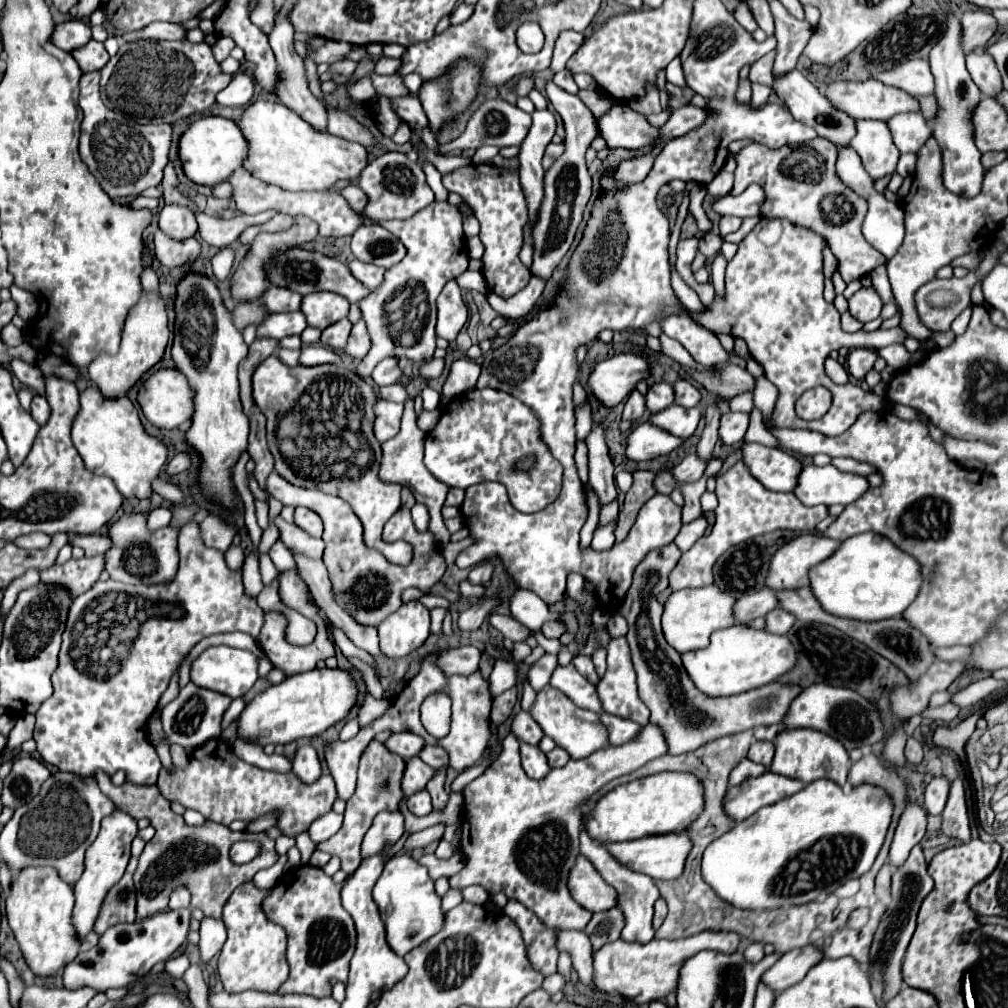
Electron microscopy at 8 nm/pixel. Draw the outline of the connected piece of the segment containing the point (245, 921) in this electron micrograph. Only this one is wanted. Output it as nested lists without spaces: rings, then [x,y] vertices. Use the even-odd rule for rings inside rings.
[[[252,883],[242,885],[242,889],[236,889],[224,905],[222,921],[228,939],[218,957],[218,979],[228,993],[240,993],[246,989],[276,993],[282,981],[286,981],[286,935],[282,933],[282,927],[270,925],[270,921],[262,917],[262,897],[266,897],[266,893],[270,891],[260,891]]]

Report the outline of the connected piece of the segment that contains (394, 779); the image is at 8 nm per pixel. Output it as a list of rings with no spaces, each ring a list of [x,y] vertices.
[[[372,739],[368,743],[368,747],[364,749],[364,753],[360,757],[360,767],[358,767],[356,791],[346,801],[344,823],[334,837],[330,837],[328,841],[318,845],[320,851],[326,851],[330,855],[338,855],[342,859],[342,871],[344,873],[354,873],[358,869],[358,865],[360,865],[360,845],[362,845],[362,837],[366,835],[366,829],[370,829],[370,821],[380,811],[388,809],[388,801],[390,801],[390,811],[400,809],[400,803],[404,799],[404,793],[402,793],[402,787],[400,787],[404,767],[406,767],[406,761],[400,755],[394,755],[392,751],[388,751],[384,747],[384,743],[380,743],[376,739]]]

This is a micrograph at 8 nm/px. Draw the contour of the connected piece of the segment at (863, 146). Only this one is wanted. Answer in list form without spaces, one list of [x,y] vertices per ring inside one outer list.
[[[856,121],[856,135],[852,137],[850,147],[862,157],[862,165],[872,179],[882,179],[896,171],[900,153],[894,147],[890,129],[884,121]]]

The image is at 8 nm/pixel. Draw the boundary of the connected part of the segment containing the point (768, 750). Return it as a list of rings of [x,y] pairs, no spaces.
[[[756,741],[752,743],[750,751],[748,751],[748,759],[754,763],[760,763],[764,767],[770,767],[772,759],[774,759],[774,743],[772,741]]]

